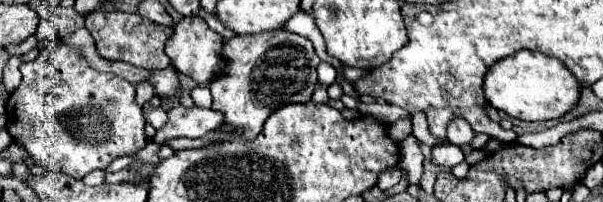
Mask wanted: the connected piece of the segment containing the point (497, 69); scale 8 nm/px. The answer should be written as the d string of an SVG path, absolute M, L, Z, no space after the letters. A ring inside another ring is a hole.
M518 51L492 65L484 79L484 93L488 103L520 121L548 121L560 119L580 99L580 83L558 59L538 51Z

